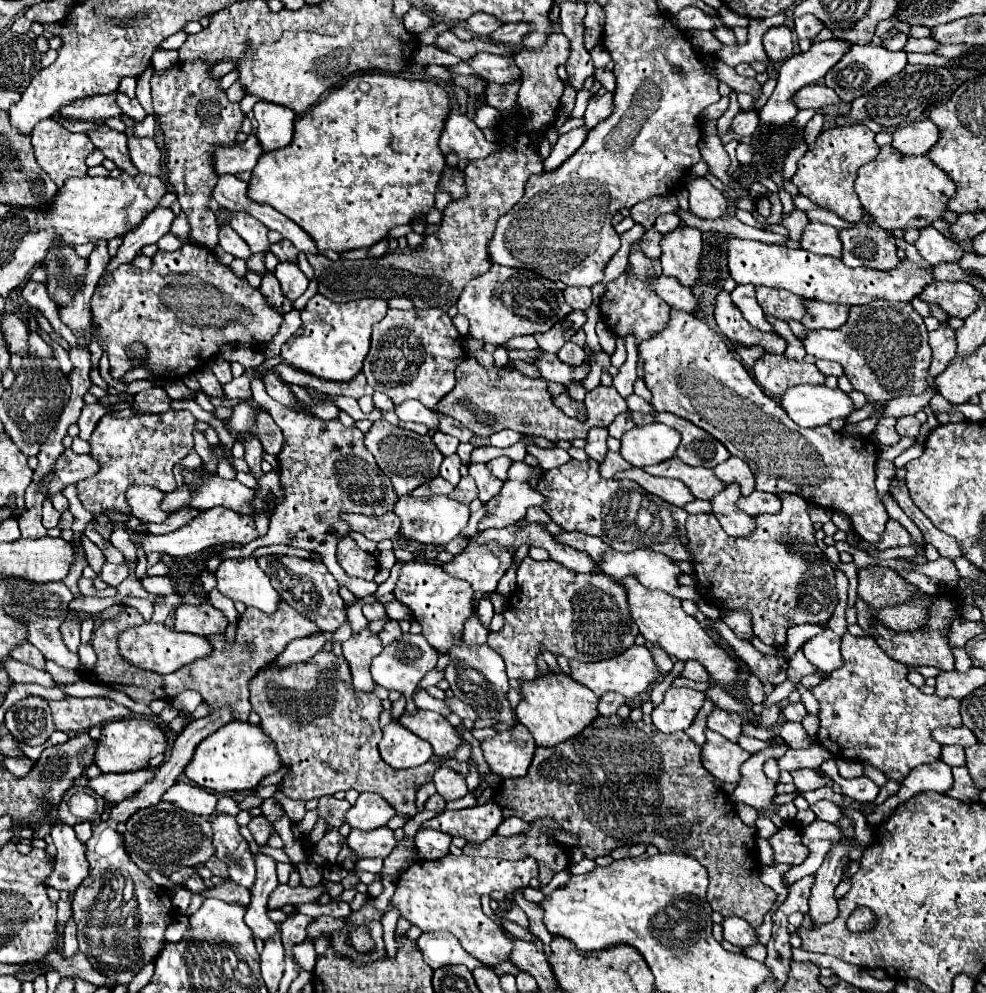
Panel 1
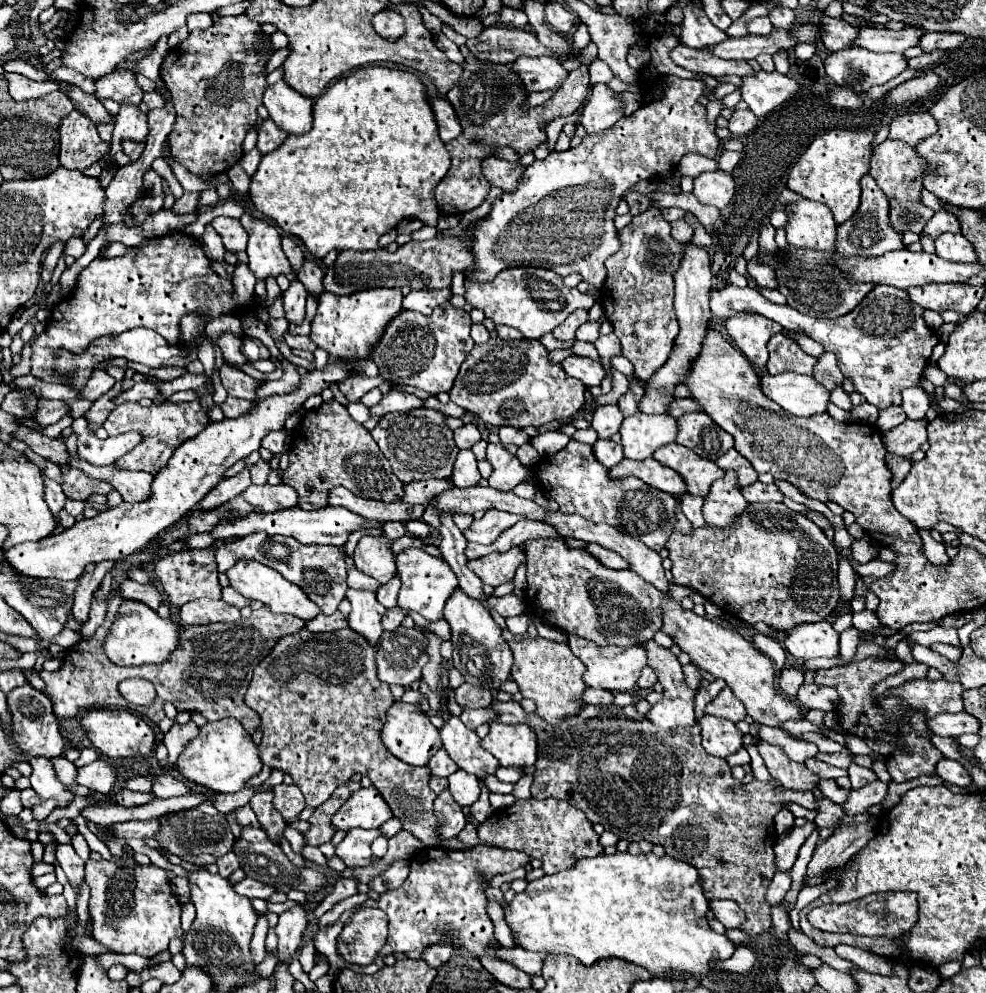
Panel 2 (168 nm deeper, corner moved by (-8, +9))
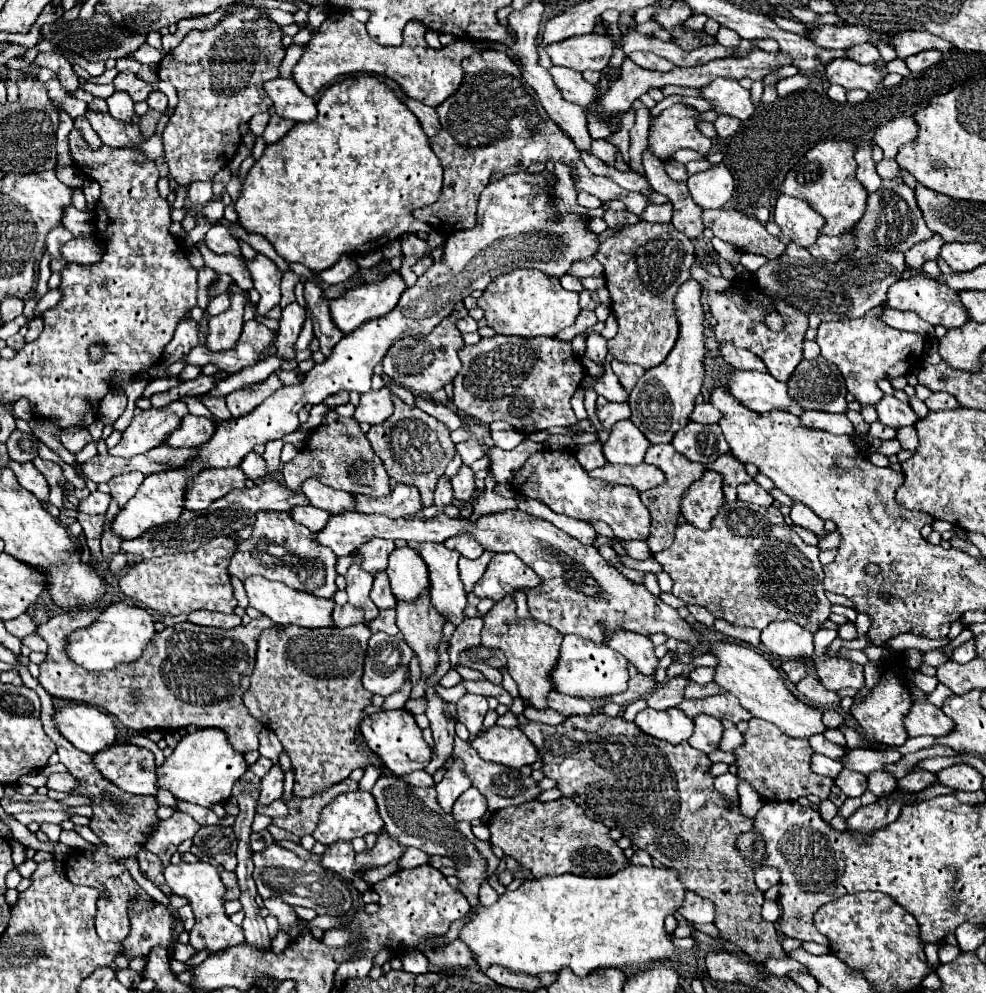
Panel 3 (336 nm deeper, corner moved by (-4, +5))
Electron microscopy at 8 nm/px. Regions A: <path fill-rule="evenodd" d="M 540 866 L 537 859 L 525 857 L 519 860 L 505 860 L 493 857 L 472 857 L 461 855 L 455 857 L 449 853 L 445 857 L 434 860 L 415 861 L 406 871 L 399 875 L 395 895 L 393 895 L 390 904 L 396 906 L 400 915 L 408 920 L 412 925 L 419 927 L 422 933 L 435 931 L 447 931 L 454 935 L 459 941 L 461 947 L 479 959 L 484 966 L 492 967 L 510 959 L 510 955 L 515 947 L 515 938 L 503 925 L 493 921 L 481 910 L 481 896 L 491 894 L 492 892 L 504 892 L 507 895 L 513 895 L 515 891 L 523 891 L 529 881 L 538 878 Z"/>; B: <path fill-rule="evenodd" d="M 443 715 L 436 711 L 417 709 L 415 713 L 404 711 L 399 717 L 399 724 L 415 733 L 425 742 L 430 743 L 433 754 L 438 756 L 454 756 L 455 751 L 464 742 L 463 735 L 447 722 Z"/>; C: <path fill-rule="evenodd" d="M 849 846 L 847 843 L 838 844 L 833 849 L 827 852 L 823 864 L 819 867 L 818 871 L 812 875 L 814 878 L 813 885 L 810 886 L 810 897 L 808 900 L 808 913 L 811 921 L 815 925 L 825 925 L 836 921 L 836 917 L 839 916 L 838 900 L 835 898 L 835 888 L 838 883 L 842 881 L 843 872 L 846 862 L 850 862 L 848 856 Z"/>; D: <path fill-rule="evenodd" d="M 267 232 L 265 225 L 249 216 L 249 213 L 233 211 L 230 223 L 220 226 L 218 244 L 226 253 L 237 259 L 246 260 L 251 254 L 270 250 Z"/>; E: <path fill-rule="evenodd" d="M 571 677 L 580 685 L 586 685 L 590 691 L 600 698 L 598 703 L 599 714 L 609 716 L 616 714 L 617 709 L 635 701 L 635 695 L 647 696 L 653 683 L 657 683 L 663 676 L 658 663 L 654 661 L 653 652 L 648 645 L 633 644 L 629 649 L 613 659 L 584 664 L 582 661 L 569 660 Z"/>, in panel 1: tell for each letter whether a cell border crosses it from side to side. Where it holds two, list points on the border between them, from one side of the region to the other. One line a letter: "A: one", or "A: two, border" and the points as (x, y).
A: one
B: one
C: one
D: two, border (229, 223), (245, 241), (252, 253)
E: two, border (600, 698), (605, 692), (615, 690), (624, 694), (631, 702)

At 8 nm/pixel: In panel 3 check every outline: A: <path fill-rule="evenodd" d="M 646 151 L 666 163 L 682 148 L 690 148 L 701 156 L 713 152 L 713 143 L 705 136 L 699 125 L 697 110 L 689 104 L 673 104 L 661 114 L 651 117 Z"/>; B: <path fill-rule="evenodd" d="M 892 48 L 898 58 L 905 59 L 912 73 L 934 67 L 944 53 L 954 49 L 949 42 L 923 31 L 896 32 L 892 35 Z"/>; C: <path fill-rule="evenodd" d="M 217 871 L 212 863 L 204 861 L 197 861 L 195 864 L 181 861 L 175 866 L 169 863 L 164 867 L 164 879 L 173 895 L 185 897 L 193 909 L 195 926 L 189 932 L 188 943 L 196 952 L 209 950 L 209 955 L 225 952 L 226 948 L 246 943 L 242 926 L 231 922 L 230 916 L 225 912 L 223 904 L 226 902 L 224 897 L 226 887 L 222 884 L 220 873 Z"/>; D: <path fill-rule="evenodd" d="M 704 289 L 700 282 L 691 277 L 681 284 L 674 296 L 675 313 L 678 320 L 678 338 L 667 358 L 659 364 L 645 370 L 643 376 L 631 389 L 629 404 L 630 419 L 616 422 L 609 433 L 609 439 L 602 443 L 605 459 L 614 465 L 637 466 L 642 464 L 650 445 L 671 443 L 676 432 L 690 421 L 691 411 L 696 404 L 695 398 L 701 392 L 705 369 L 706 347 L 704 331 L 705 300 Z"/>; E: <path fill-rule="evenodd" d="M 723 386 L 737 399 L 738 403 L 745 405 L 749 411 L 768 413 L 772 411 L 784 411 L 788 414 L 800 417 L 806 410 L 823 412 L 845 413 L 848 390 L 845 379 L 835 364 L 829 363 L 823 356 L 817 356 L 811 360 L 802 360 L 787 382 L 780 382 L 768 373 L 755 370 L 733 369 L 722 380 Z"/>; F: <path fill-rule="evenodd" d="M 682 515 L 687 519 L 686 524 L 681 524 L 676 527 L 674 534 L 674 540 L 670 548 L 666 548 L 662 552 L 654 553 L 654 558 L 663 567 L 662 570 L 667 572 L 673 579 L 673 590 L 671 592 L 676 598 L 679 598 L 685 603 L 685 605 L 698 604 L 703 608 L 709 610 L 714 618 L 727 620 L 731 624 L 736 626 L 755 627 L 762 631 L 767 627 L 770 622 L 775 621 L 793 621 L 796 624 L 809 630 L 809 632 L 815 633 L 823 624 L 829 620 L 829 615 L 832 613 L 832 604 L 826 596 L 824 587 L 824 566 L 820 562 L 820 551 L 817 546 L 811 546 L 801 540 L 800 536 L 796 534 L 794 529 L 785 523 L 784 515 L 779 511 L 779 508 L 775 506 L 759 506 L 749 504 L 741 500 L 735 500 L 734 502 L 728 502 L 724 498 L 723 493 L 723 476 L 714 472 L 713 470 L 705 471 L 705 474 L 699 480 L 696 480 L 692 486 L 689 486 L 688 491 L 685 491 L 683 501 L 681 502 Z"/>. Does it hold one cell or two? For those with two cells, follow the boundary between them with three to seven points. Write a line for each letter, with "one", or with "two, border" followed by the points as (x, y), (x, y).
A: one
B: two, border (942, 54), (939, 50), (929, 48), (909, 55), (905, 59)
C: one
D: two, border (630, 419), (641, 432), (650, 444)
E: two, border (786, 382), (785, 385), (788, 388), (788, 393), (804, 410)
F: two, border (725, 500), (712, 518), (707, 529), (700, 529), (692, 523), (687, 523)

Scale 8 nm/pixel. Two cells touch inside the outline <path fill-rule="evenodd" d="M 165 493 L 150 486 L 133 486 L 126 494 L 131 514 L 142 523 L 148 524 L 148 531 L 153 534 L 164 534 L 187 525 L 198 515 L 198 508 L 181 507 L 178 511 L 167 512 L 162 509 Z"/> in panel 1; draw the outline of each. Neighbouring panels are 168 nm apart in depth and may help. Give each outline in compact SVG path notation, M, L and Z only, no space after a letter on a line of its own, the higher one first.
M133 486L126 494L131 514L138 517L142 523L164 524L172 512L162 509L165 493L150 486Z
M190 506L181 507L178 511L173 512L172 516L168 517L168 521L164 524L148 524L148 531L153 534L164 534L178 529L181 526L187 525L195 516L198 515L198 508Z

